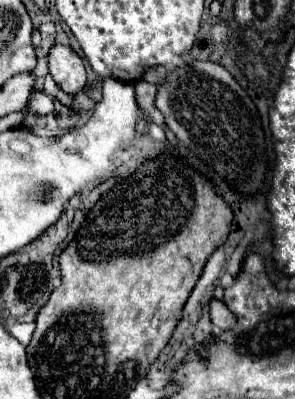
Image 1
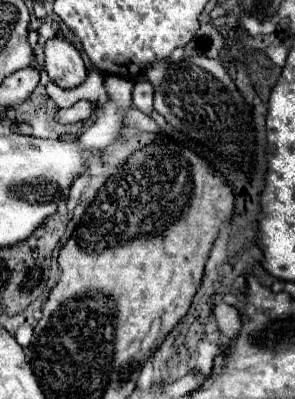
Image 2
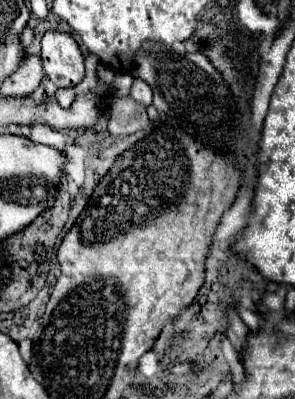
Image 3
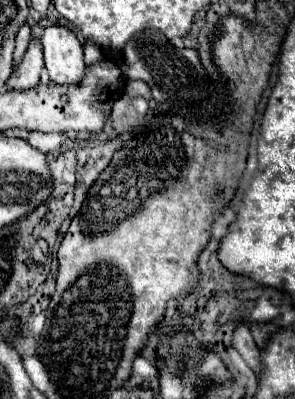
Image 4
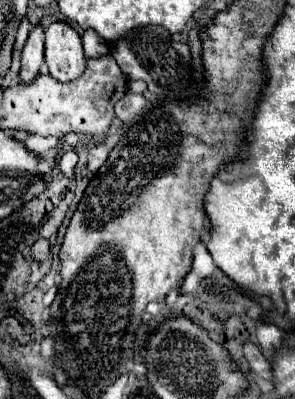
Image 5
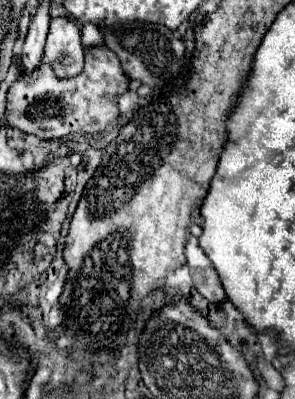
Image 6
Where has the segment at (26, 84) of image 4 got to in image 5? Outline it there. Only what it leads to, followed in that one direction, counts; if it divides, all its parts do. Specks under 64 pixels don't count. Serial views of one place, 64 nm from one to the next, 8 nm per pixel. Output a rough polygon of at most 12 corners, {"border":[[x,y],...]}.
{"border":[[36,24],[22,48],[20,82],[44,64],[44,28]]}

